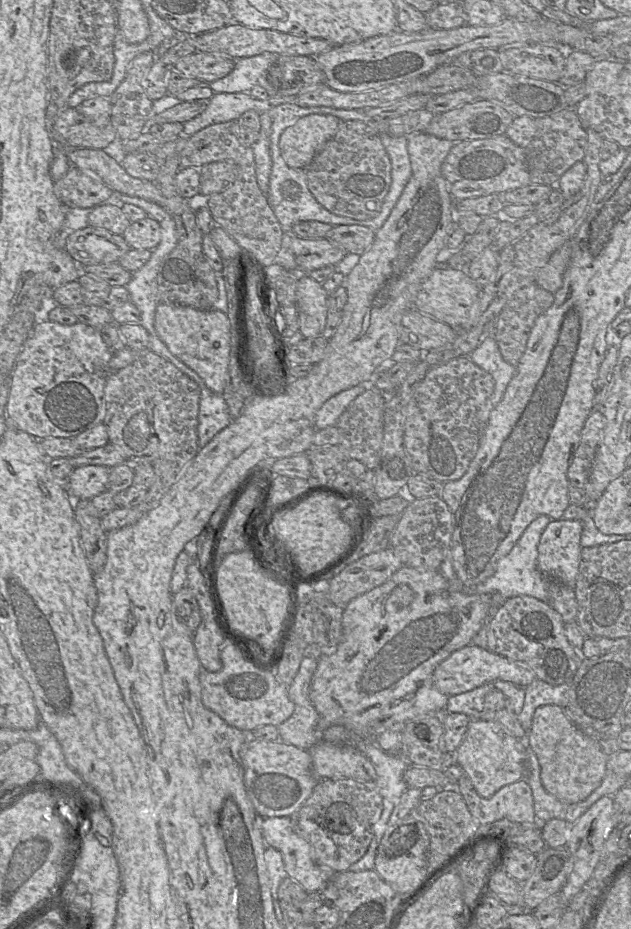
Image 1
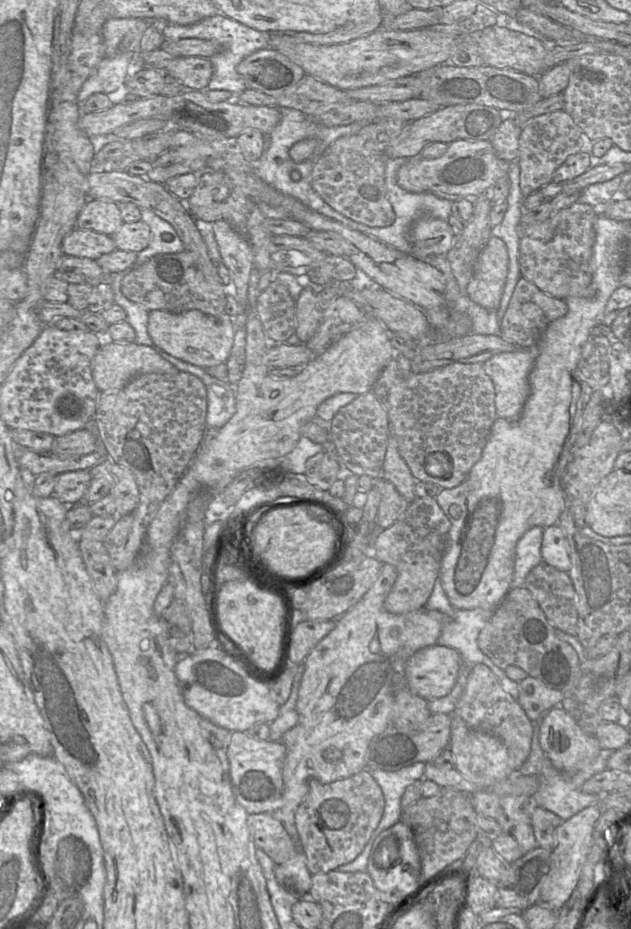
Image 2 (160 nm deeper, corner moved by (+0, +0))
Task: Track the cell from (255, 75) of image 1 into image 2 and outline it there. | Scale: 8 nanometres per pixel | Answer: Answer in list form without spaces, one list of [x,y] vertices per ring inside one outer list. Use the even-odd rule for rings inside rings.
[[[222,13],[207,17],[199,22],[190,25],[177,25],[168,23],[164,29],[164,39],[175,41],[185,38],[198,38],[211,40],[218,43],[220,49],[210,59],[213,66],[213,74],[207,85],[208,90],[227,90],[237,96],[247,89],[245,79],[237,72],[238,64],[250,54],[269,48],[268,32],[257,31],[245,26]]]

